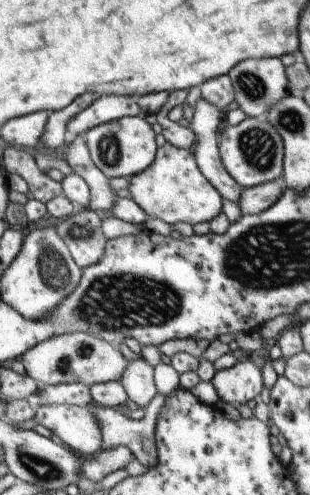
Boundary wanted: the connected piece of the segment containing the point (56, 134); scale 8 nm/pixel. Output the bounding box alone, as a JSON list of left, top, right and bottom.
[43,94,95,150]

